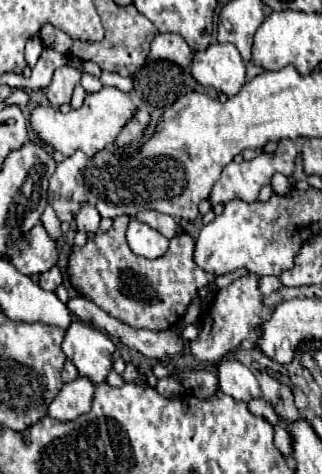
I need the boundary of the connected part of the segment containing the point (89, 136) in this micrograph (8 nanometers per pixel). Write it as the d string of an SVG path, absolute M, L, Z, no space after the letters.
M103 87L97 93L89 93L79 109L71 109L67 113L61 113L51 105L39 105L31 111L29 121L43 145L61 151L63 155L73 155L73 151L81 149L87 157L91 157L97 151L111 147L115 143L119 131L123 129L127 119L131 119L133 113L135 113L135 103L129 99L127 93L121 93L115 87Z

